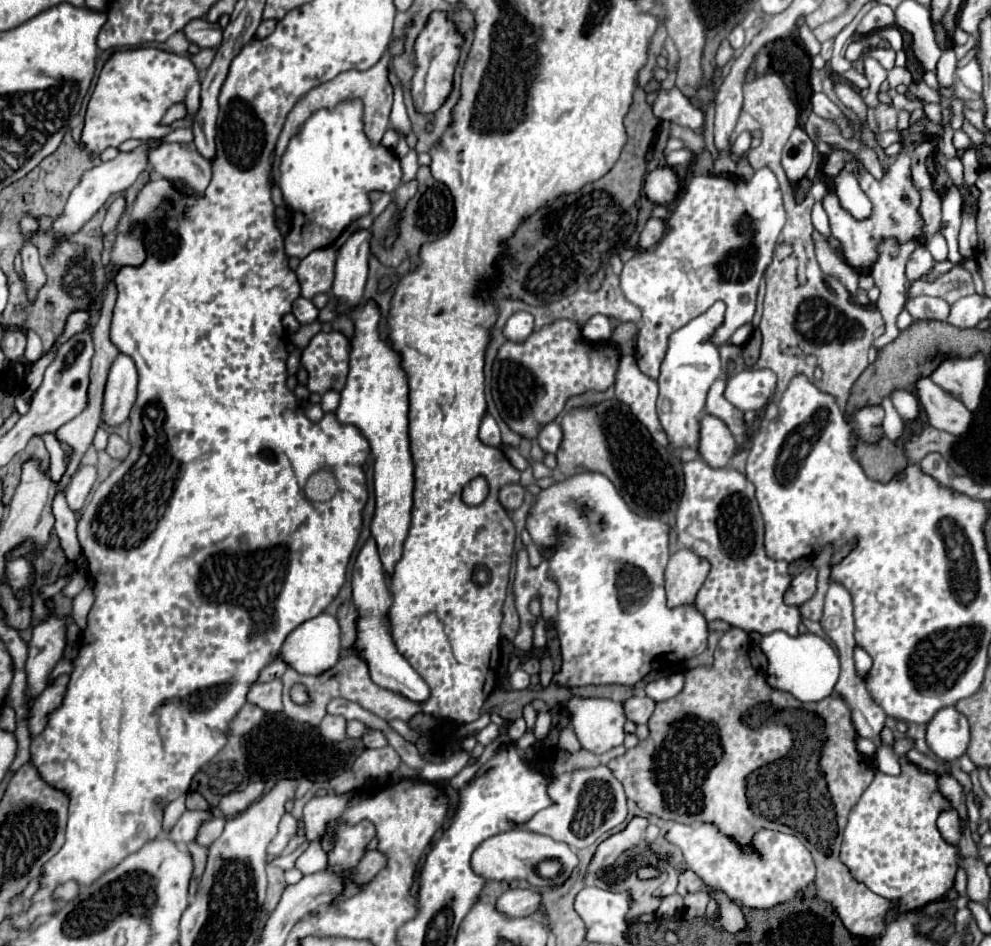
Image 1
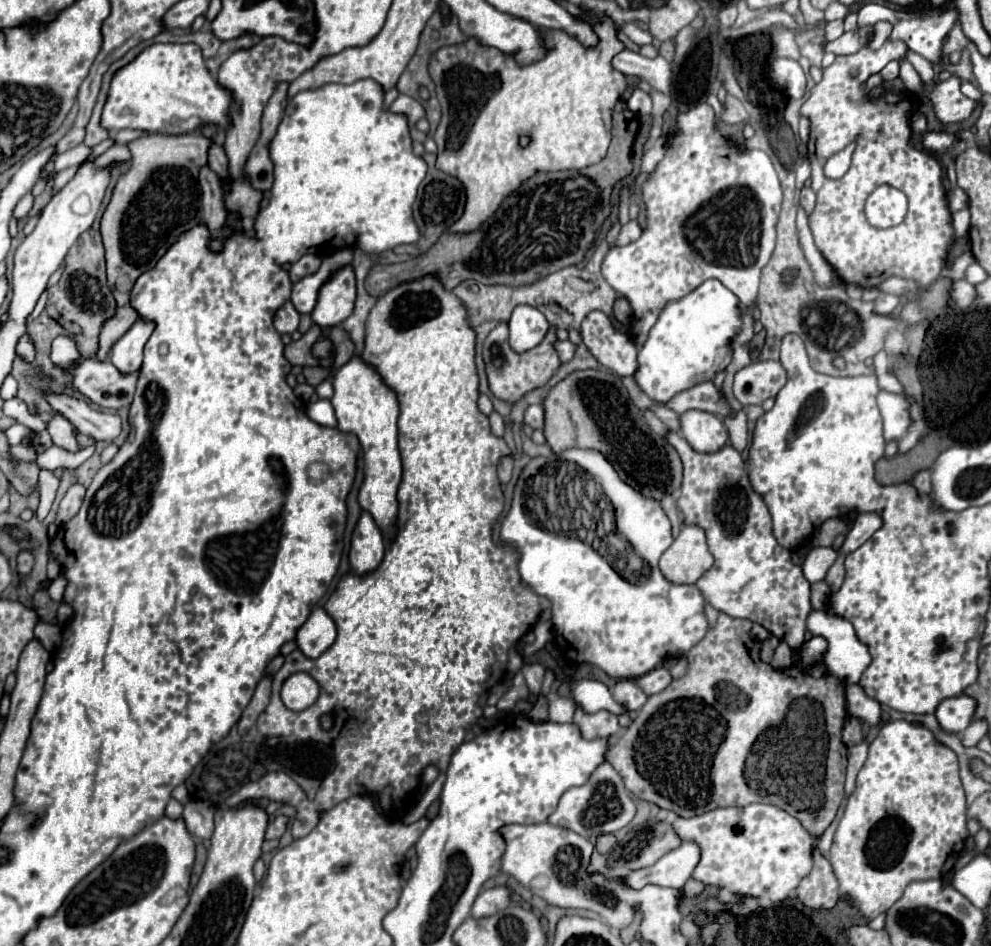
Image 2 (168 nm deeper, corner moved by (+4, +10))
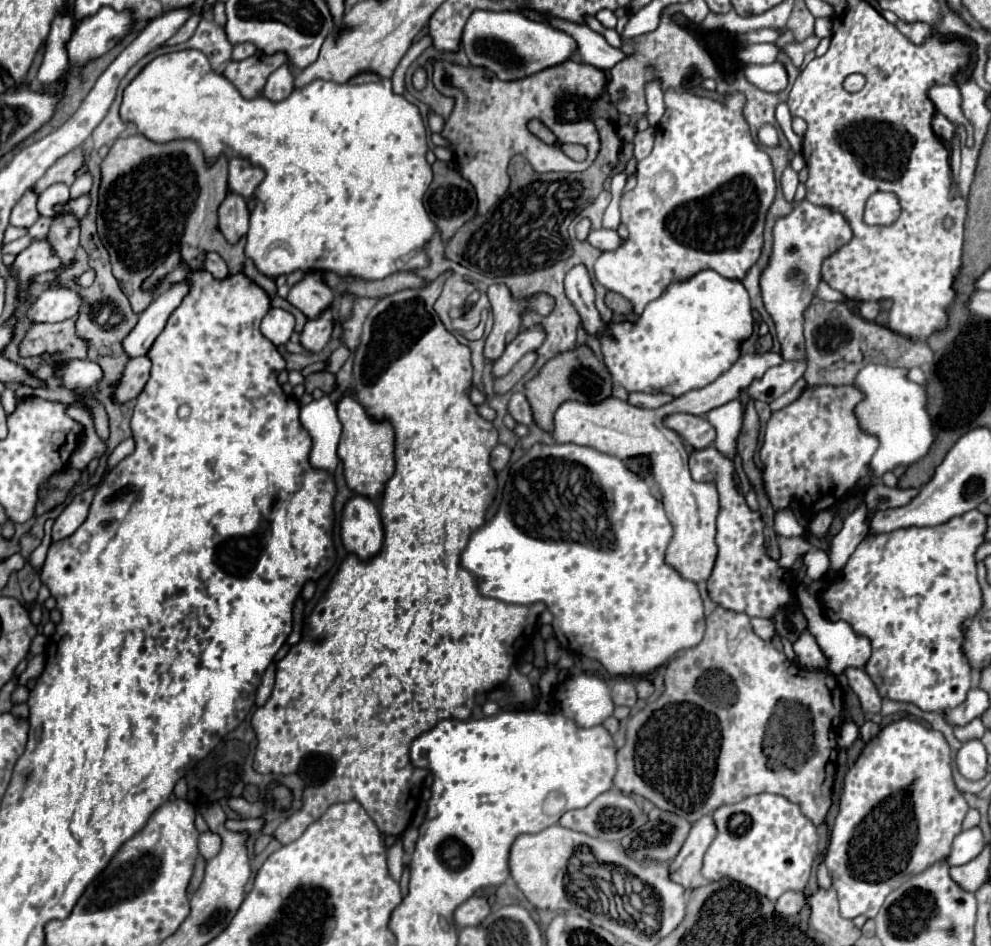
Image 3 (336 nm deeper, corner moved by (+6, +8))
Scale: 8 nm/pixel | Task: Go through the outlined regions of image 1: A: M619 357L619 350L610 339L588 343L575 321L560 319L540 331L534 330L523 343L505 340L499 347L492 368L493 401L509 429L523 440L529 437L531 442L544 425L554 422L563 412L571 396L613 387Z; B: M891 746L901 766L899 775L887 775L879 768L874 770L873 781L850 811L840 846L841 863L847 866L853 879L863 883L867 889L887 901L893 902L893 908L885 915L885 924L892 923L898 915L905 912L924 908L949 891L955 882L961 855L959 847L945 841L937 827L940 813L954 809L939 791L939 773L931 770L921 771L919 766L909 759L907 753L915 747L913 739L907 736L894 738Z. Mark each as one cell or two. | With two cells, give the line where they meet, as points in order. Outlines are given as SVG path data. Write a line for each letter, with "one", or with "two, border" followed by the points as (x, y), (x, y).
A: one
B: one

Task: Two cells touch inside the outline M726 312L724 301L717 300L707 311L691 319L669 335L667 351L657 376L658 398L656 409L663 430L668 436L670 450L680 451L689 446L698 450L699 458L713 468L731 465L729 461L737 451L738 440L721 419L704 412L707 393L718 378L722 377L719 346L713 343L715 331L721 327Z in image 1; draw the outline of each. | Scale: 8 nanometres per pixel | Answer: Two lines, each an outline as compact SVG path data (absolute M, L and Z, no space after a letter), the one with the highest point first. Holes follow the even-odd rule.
M717 300L707 311L691 319L689 323L683 325L677 331L673 331L669 335L667 351L663 356L663 362L659 368L659 376L657 376L658 398L656 402L656 409L659 416L663 430L668 436L670 450L680 451L682 448L689 446L689 448L698 448L699 441L699 419L700 415L704 413L707 393L718 378L722 377L722 361L719 357L719 346L713 343L712 338L715 331L721 327L726 312L726 304L724 301Z
M702 413L699 419L698 454L707 465L722 468L731 465L729 461L737 451L738 440L731 434L721 419Z

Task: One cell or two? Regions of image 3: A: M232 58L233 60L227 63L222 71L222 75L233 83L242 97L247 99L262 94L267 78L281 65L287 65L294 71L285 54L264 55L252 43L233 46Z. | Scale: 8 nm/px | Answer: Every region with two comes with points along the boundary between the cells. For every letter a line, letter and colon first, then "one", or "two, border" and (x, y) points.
A: two, border (257, 50), (250, 57), (233, 60)

